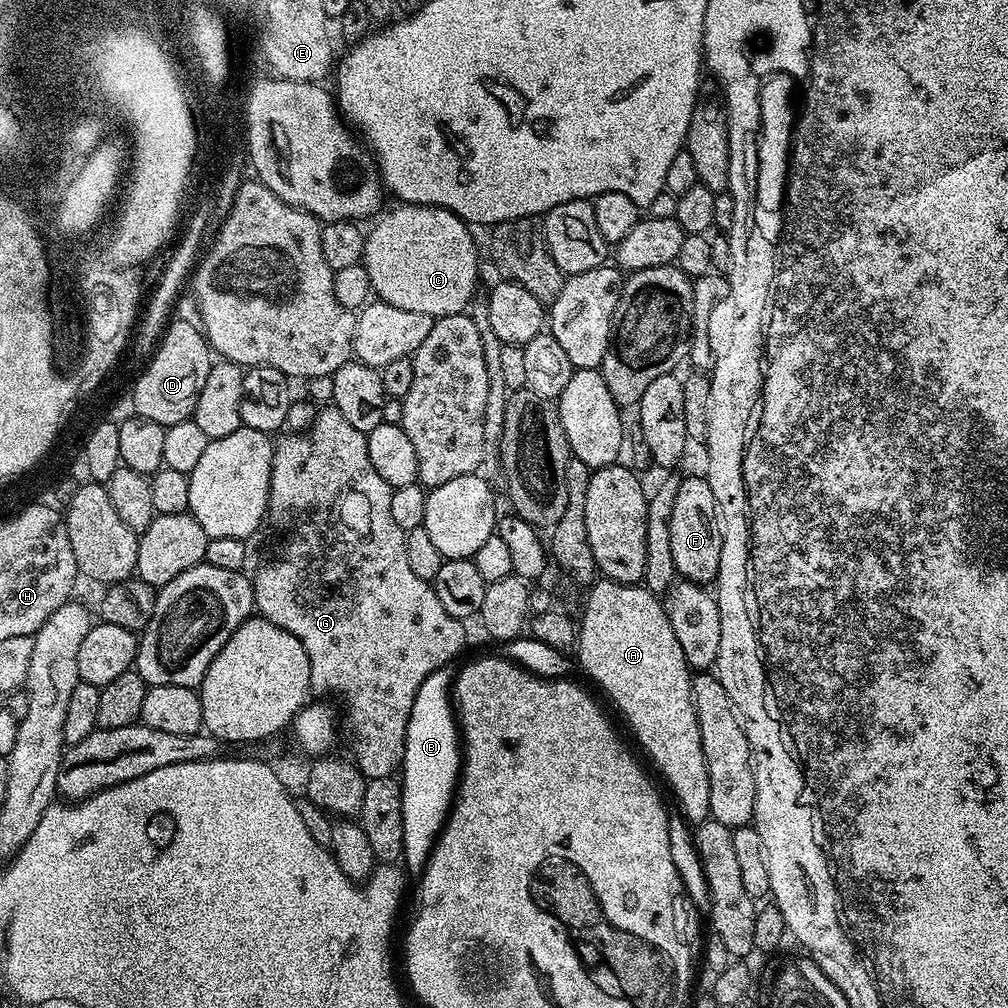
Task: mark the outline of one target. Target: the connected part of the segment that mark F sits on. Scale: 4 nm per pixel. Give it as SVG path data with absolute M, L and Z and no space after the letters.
M684 476L674 498L674 514L670 514L670 554L674 554L674 566L685 581L708 586L720 572L720 542L722 528L718 523L718 509L714 490L707 479L700 476Z

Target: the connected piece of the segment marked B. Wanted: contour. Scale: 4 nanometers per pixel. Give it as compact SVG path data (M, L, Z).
M448 665L427 676L415 695L410 722L407 723L402 769L402 864L407 875L413 878L424 875L432 847L436 845L454 803L454 793L462 771L462 740L458 735L458 722L452 703L455 673L455 667Z

